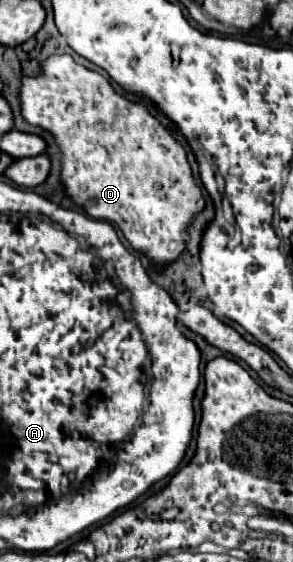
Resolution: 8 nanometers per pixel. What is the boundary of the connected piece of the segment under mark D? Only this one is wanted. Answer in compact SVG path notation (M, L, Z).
M70 55L48 57L42 63L42 73L24 81L20 101L26 103L22 107L22 115L28 123L40 125L54 133L64 153L60 179L66 193L82 205L90 217L116 221L132 247L144 251L158 269L180 257L184 251L184 229L190 225L192 215L202 211L204 197L194 183L184 147L150 115L142 103L124 99L112 89L106 77L78 65Z

